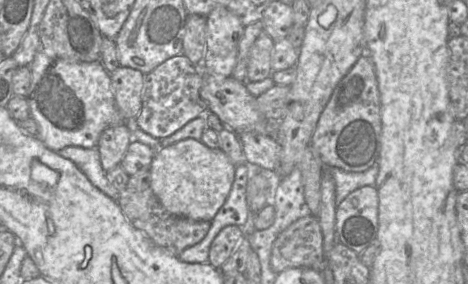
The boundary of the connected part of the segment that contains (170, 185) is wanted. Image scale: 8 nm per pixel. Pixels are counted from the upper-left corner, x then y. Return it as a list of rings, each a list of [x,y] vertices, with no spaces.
[[[184,139],[156,152],[149,167],[150,189],[172,215],[211,222],[230,193],[235,169],[220,148],[210,149],[201,141]]]

